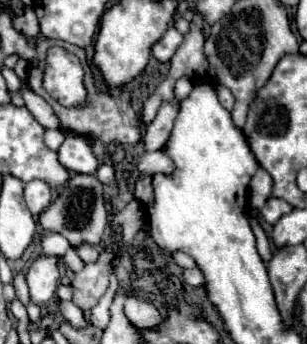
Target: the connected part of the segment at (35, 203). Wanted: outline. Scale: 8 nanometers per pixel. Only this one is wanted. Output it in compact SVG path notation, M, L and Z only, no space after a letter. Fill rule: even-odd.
M41 179L25 183L25 203L33 217L39 217L39 213L51 203L51 193L51 187Z

